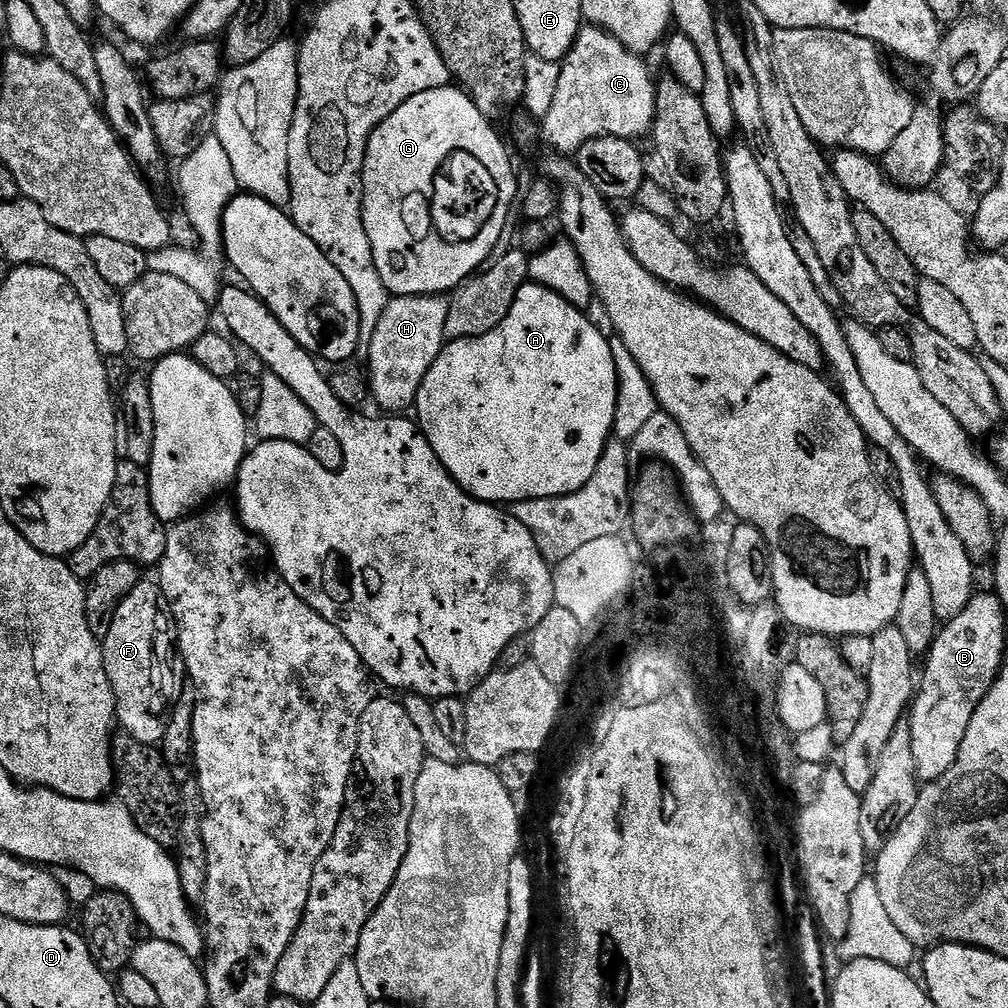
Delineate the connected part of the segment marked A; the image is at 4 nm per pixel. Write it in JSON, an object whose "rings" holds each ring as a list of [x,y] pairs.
{"rings":[[[531,282],[524,284],[518,290],[518,294],[514,298],[514,306],[510,306],[510,314],[506,314],[506,318],[494,330],[490,330],[481,336],[471,336],[465,340],[450,340],[445,343],[441,352],[434,360],[434,364],[430,366],[425,380],[422,381],[419,392],[418,407],[420,406],[420,416],[418,415],[418,427],[424,433],[424,437],[430,442],[430,446],[434,450],[434,454],[438,454],[438,462],[442,462],[442,466],[456,480],[457,484],[464,489],[468,495],[473,496],[475,500],[483,500],[485,504],[494,504],[497,506],[509,506],[514,503],[522,502],[526,499],[550,499],[555,496],[569,495],[576,492],[579,488],[586,486],[594,475],[599,460],[603,456],[610,437],[613,435],[612,423],[614,422],[614,410],[616,409],[616,367],[614,366],[614,354],[612,353],[613,345],[608,344],[608,340],[587,320],[585,313],[581,309],[576,308],[570,302],[566,302],[558,294],[554,294],[550,290],[546,290],[540,284]]]}

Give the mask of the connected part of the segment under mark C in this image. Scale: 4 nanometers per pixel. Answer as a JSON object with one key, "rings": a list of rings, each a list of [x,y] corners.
{"rings":[[[599,26],[581,27],[574,46],[560,64],[558,91],[554,94],[550,114],[542,118],[542,140],[556,154],[574,154],[586,142],[603,136],[639,141],[639,136],[647,137],[651,133],[652,124],[656,121],[656,83],[654,75],[644,64],[643,55],[631,52],[618,42],[618,38]]]}

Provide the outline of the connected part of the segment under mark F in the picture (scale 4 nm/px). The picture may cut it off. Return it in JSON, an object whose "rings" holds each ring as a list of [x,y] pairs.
{"rings":[[[141,582],[135,590],[124,596],[124,601],[120,603],[114,614],[114,622],[110,622],[110,634],[106,634],[102,642],[106,674],[110,678],[110,686],[116,695],[116,719],[119,727],[134,738],[138,738],[138,742],[153,746],[163,741],[170,715],[170,700],[168,704],[167,694],[160,689],[164,672],[156,668],[156,635],[160,632],[160,623],[163,622],[164,616],[166,620],[159,587],[155,583]]]}

